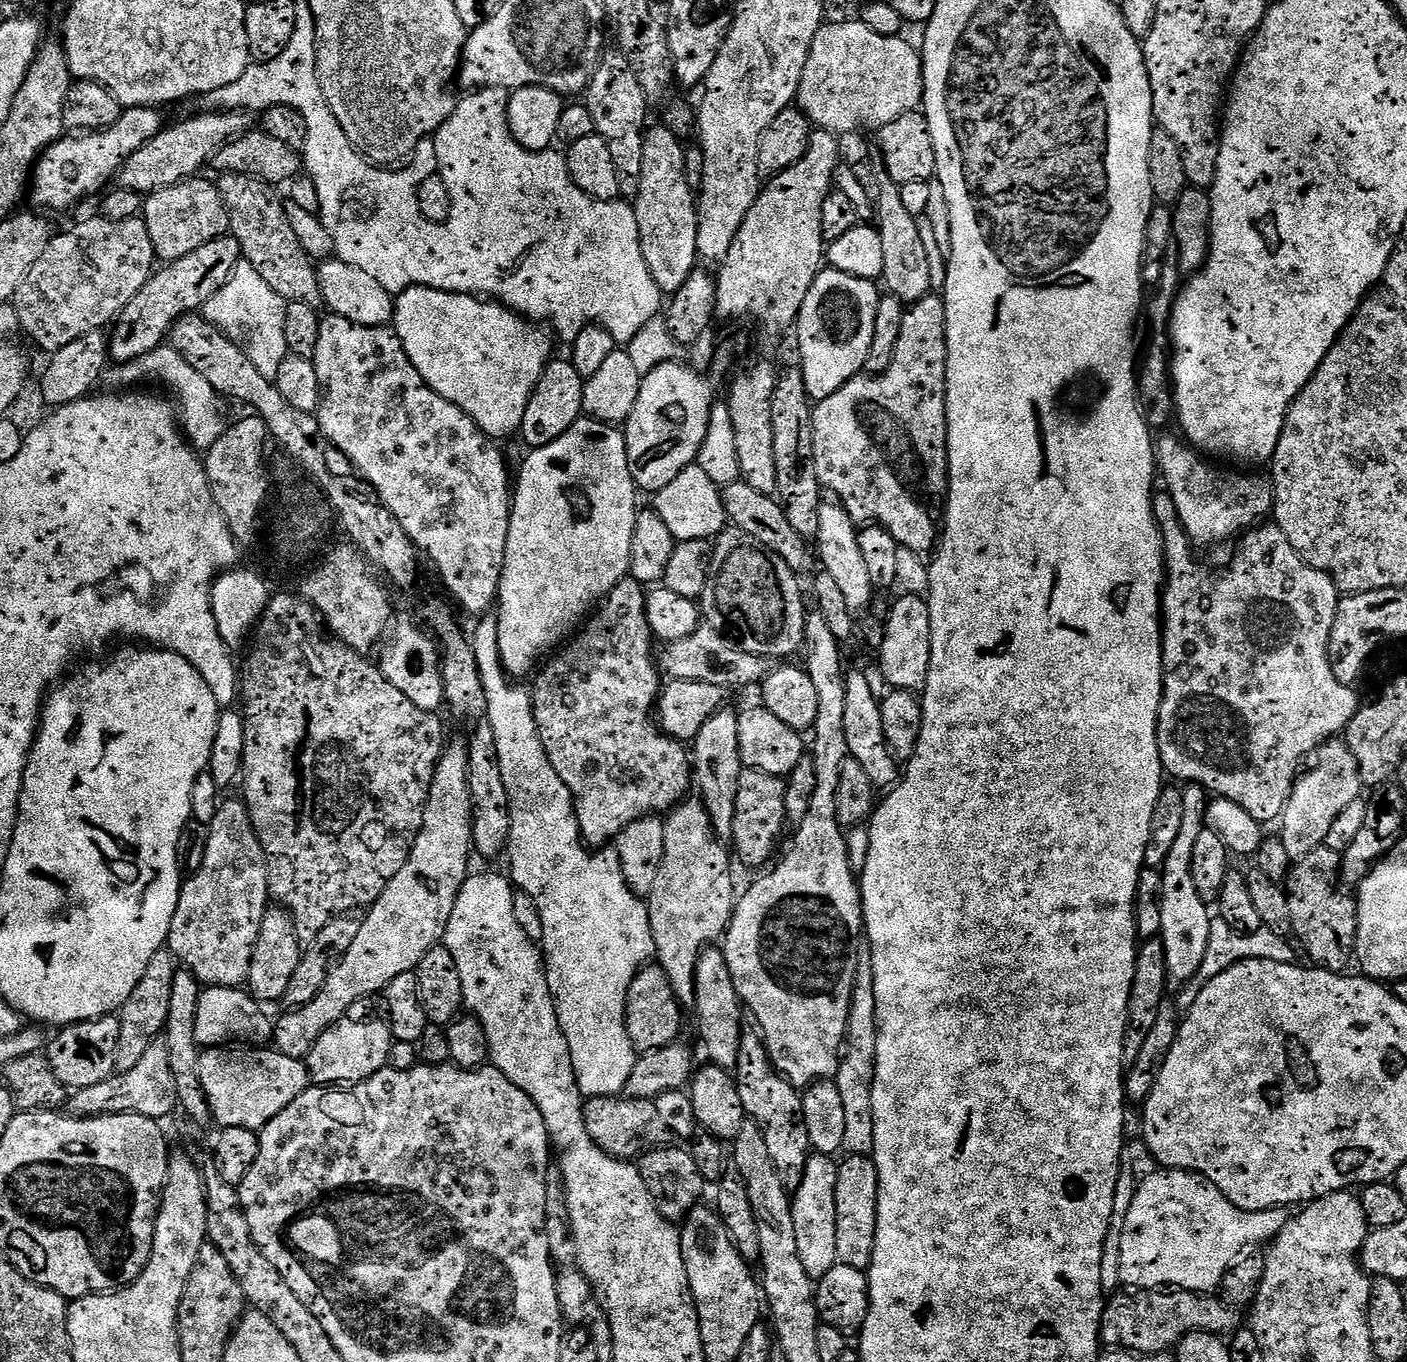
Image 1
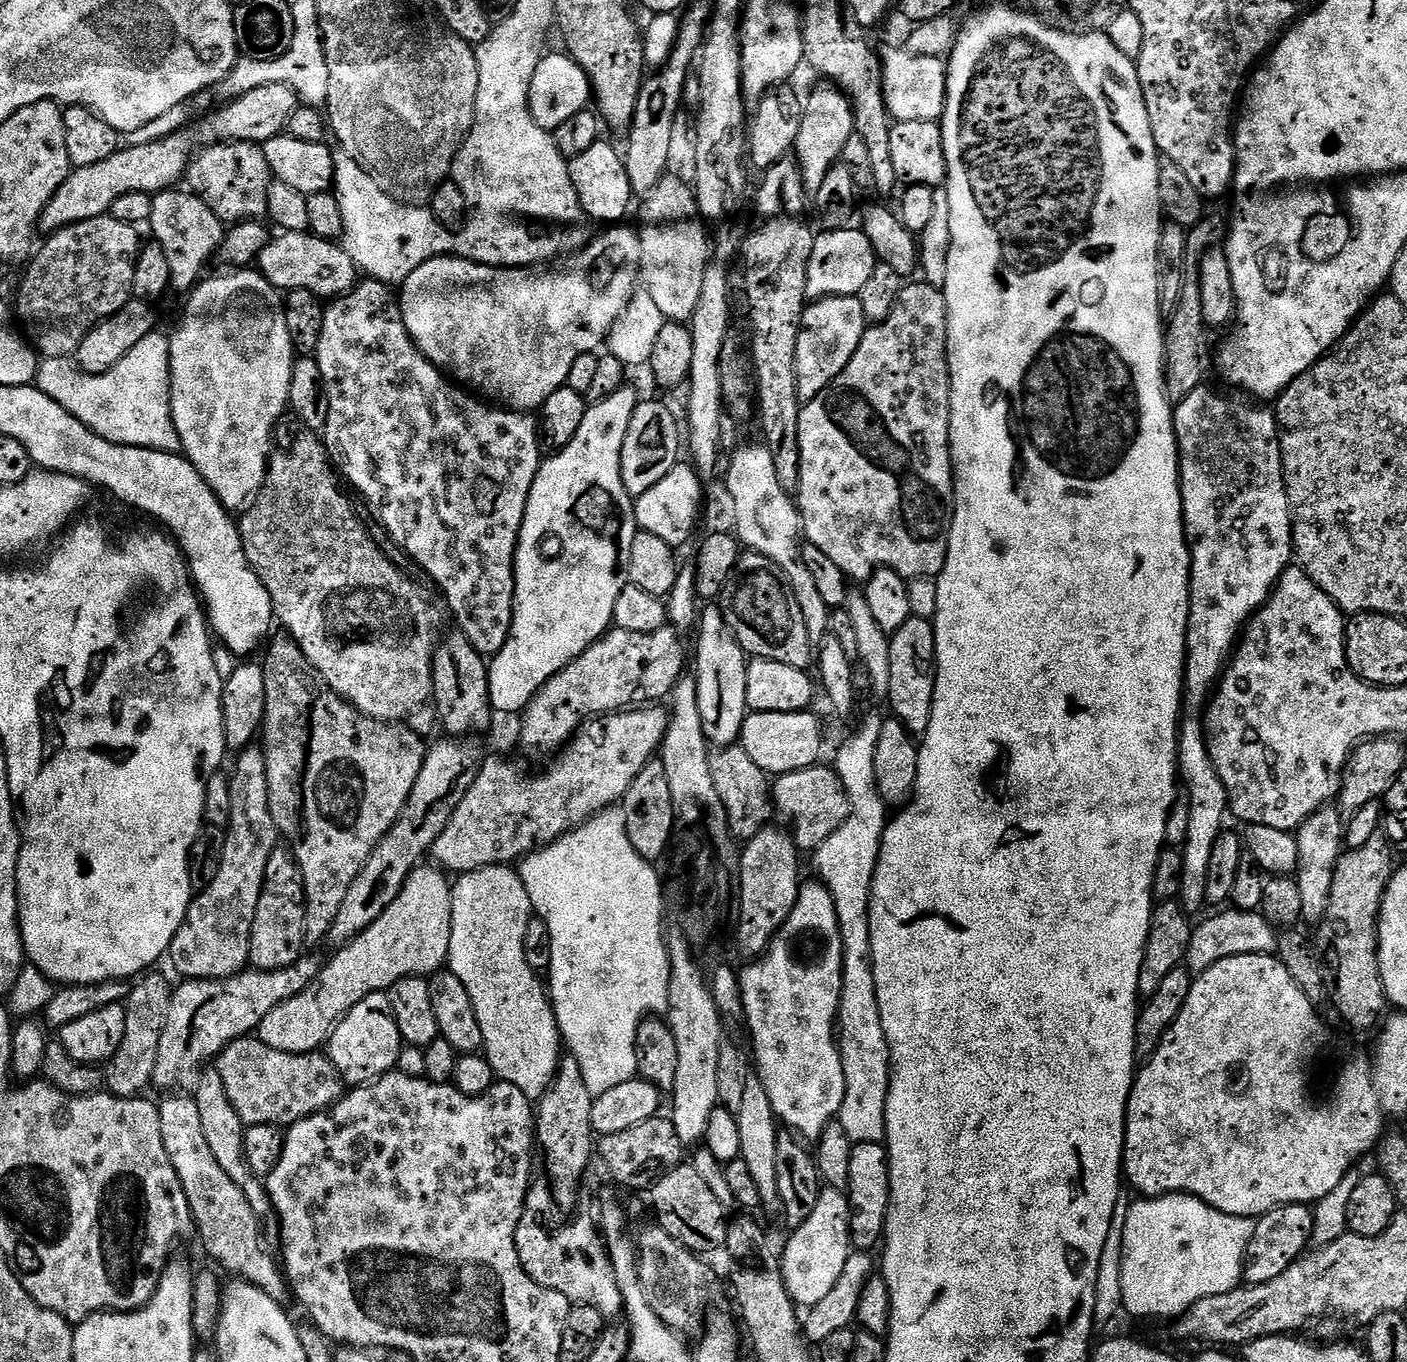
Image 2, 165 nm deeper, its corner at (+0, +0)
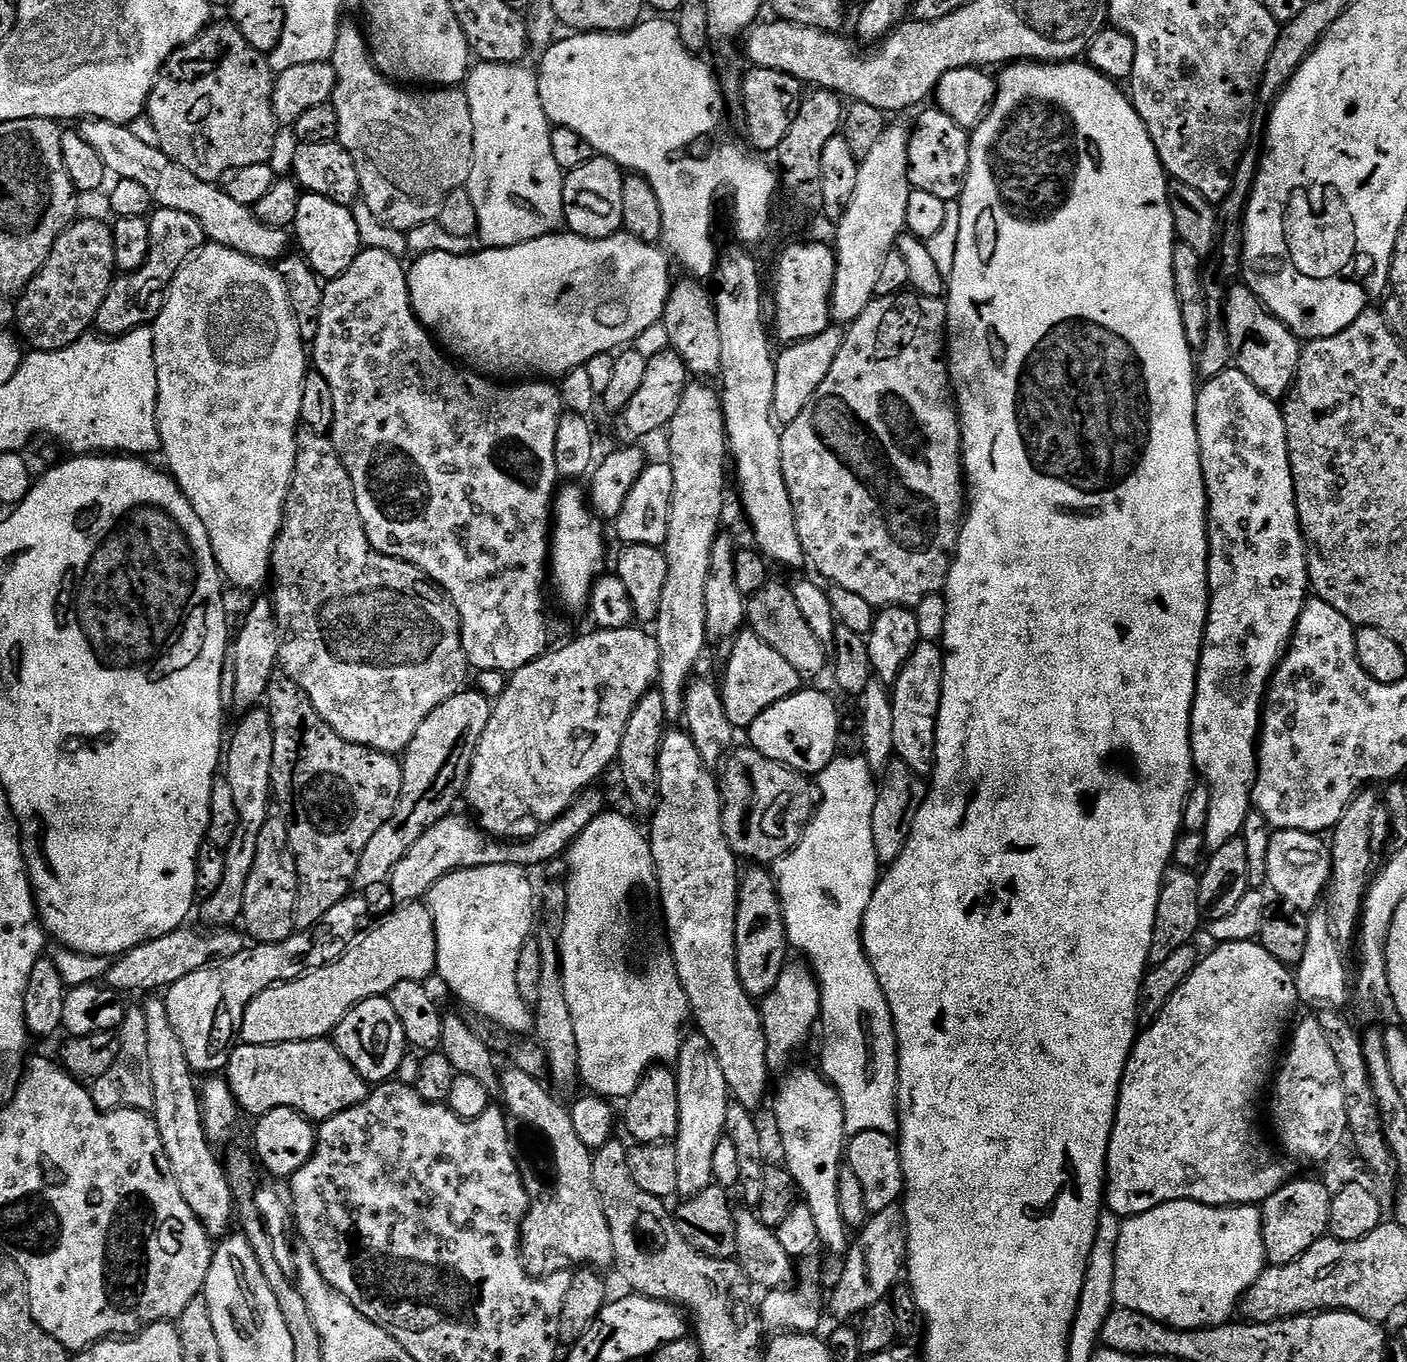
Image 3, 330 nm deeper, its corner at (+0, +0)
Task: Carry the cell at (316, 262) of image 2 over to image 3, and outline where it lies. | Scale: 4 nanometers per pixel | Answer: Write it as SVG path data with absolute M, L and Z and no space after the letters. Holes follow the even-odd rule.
M87 119L79 125L78 131L82 134L82 138L86 138L86 142L90 142L90 146L94 146L94 150L98 150L98 158L102 158L102 162L108 167L108 171L113 177L138 182L140 185L146 186L146 190L150 190L153 205L170 210L182 210L182 214L190 214L190 218L198 218L205 237L211 243L221 244L230 250L238 250L250 258L265 262L275 262L281 260L283 256L289 255L288 240L290 244L290 236L285 229L266 226L257 218L255 211L249 205L234 202L234 198L230 198L230 194L225 192L219 183L211 184L198 178L198 174L190 174L190 170L178 166L178 162L170 159L161 148L145 146L133 134L131 127L105 120Z

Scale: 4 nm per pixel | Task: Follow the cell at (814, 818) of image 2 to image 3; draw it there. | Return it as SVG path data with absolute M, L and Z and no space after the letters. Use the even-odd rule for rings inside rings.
M740 746L733 747L732 751L727 753L726 759L723 761L722 769L724 773L719 773L718 783L720 785L720 800L724 805L722 806L722 830L724 831L724 837L726 842L730 846L730 850L734 855L737 856L741 861L752 860L748 862L755 862L760 866L772 866L775 865L776 861L780 860L785 854L788 853L792 848L796 847L796 843L802 838L804 828L812 821L812 813L814 811L814 788L808 785L809 777L794 771L793 768L787 768L782 766L778 762L774 762L770 758L766 758L762 754L758 754L751 748L751 746Z

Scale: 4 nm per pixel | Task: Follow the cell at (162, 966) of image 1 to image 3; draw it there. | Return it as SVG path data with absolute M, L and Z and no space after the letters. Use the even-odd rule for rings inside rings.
M129 1007L125 1011L124 1021L120 1023L118 1029L118 1039L120 1045L118 1046L118 1058L114 1058L114 1066L110 1066L110 1070L106 1070L106 1074L102 1074L102 1078L98 1078L98 1082L91 1085L90 1091L94 1098L94 1106L103 1112L129 1108L130 1110L151 1113L154 1106L154 1082L150 1078L150 1054L146 1039L146 1014L143 1007Z

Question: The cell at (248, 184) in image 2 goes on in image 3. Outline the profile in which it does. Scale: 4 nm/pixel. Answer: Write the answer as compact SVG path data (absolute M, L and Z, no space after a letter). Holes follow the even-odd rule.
M209 24L198 38L179 48L164 63L164 69L150 90L146 115L150 122L154 122L159 148L174 162L178 162L178 166L190 170L190 174L198 174L198 178L211 184L223 181L244 166L269 163L273 159L271 156L276 148L278 130L272 109L276 81L267 55L254 50L254 46L242 38L235 24Z

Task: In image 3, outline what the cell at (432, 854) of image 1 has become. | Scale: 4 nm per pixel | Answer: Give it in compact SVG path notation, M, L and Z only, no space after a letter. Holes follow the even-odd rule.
M404 902L396 907L400 908L394 909L373 932L365 931L335 962L327 963L324 967L309 972L297 980L285 981L283 984L262 990L262 994L258 994L258 998L254 998L250 1006L246 1006L239 1039L245 1044L322 1040L331 1037L342 1022L342 1018L346 1018L349 1010L362 1001L375 996L387 996L390 990L394 990L394 986L398 986L398 982L427 981L427 976L436 972L434 918L427 903L424 902Z

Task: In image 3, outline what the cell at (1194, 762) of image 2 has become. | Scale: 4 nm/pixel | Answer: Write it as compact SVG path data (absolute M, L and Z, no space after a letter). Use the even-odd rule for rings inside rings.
M1230 366L1222 374L1205 380L1199 385L1196 394L1196 429L1198 430L1198 450L1200 451L1200 461L1202 462L1202 474L1204 475L1206 490L1208 491L1208 621L1206 622L1206 630L1204 631L1204 645L1200 651L1200 664L1196 668L1196 693L1194 694L1194 702L1192 703L1192 766L1198 773L1199 779L1210 790L1210 812L1206 814L1206 824L1202 835L1204 837L1205 849L1209 853L1214 853L1222 846L1226 846L1226 842L1237 839L1243 833L1246 818L1249 812L1253 811L1252 786L1256 782L1256 773L1258 771L1258 733L1262 727L1264 697L1268 691L1272 675L1276 672L1276 667L1280 665L1281 660L1284 659L1288 645L1292 643L1292 635L1296 629L1296 623L1302 614L1304 604L1310 598L1310 585L1308 583L1308 552L1304 548L1304 535L1300 532L1300 519L1298 518L1296 495L1294 494L1294 478L1290 470L1290 454L1288 453L1286 426L1284 425L1284 414L1281 405L1277 401L1270 399L1266 394L1262 394L1262 390L1258 390L1258 386L1254 386L1254 382L1250 382L1250 378L1246 378L1246 374L1242 374L1235 366Z

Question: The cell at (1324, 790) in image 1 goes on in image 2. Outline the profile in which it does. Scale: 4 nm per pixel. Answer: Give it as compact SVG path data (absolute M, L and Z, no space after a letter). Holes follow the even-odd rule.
M1325 806L1317 810L1310 818L1306 818L1295 833L1298 842L1298 866L1294 879L1302 894L1302 917L1305 921L1319 922L1324 919L1328 909L1330 886L1334 886L1336 863L1345 847L1345 827L1339 807Z

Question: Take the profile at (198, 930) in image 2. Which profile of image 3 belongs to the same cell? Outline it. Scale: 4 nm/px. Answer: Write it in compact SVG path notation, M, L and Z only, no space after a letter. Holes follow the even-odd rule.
M257 706L252 711L243 713L239 719L240 725L233 732L231 729L230 739L226 744L226 763L222 768L223 775L228 777L230 790L234 794L234 806L238 806L238 830L234 834L234 842L230 842L230 846L224 849L226 874L222 877L222 883L218 885L218 890L207 896L198 908L198 916L200 912L201 918L208 923L205 925L212 930L235 925L243 917L246 878L250 878L250 866L254 866L254 853L258 850L258 834L262 834L262 826L270 811L268 803L273 803L274 800L272 714L267 707Z

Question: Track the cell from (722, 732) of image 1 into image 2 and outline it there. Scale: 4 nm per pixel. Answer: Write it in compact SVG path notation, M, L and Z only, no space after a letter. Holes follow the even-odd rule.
M718 606L699 609L695 632L694 675L698 686L698 714L702 714L702 730L713 749L731 748L739 741L744 720L750 715L746 702L746 674L750 657L738 642L734 630L730 630Z

